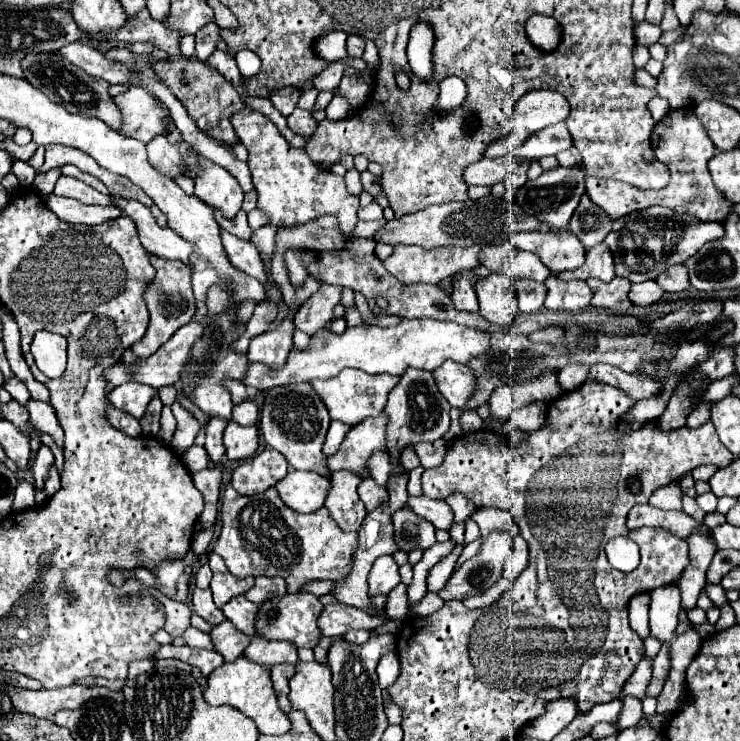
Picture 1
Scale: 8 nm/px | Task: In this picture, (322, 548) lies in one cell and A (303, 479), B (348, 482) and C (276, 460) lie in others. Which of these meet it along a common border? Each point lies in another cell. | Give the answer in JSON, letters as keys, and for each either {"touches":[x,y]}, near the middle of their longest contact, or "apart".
{"A":{"touches":[291,507]},"B":{"touches":[336,521]},"C":{"touches":[249,495]}}

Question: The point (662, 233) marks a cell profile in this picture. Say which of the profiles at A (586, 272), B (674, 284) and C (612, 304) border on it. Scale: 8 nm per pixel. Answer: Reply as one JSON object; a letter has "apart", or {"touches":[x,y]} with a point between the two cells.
{"A":{"touches":[612,256]},"B":{"touches":[667,269]},"C":{"touches":[624,277]}}

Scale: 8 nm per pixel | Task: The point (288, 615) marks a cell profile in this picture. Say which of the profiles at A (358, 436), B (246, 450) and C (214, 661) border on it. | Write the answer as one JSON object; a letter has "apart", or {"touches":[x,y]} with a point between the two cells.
{"A":"apart","B":"apart","C":"apart"}

